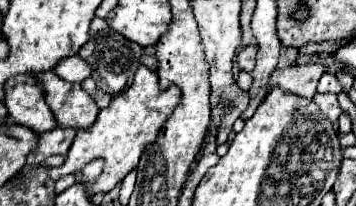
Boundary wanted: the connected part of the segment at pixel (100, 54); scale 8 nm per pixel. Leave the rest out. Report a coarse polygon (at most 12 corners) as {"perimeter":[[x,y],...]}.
{"perimeter":[[94,17],[78,55],[116,95],[132,83],[142,47]]}

